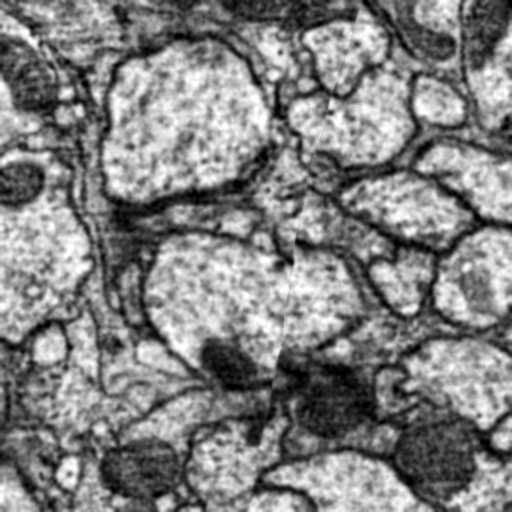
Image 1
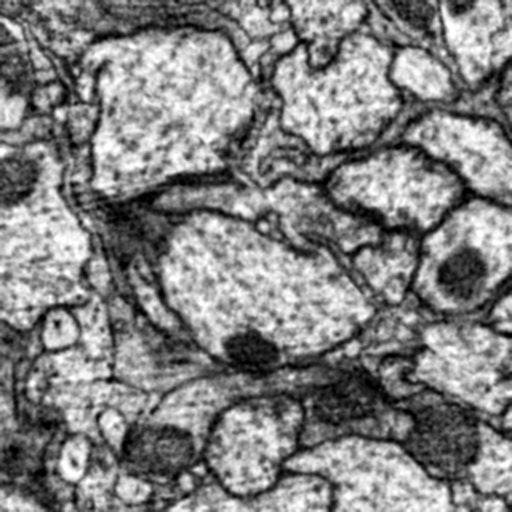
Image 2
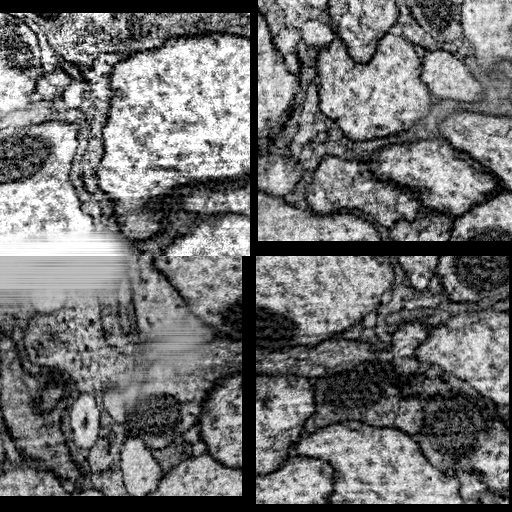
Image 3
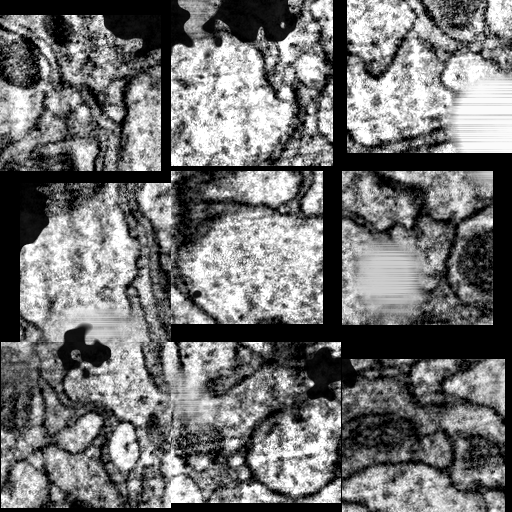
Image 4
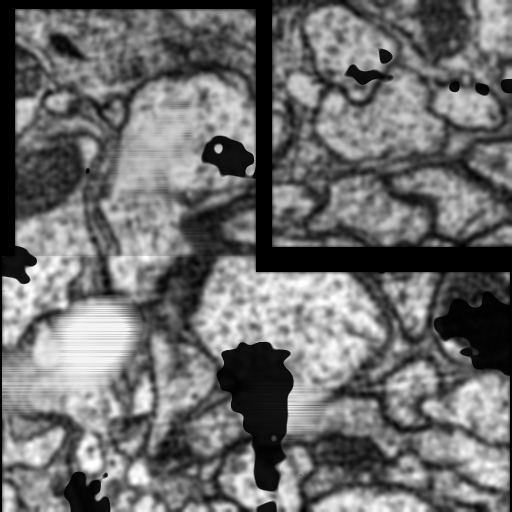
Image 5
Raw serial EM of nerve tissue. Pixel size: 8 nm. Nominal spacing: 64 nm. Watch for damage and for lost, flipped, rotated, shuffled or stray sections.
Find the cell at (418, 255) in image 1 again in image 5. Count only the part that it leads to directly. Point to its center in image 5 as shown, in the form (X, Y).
(412, 291)

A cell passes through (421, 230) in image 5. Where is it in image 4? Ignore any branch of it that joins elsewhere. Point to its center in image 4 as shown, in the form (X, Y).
(352, 185)

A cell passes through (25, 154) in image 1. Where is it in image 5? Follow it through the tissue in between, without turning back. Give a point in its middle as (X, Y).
(30, 240)

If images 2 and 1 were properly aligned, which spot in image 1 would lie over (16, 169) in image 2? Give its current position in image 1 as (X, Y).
(30, 168)

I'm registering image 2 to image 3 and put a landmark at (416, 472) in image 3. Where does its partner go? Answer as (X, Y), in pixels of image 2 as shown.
(412, 480)

